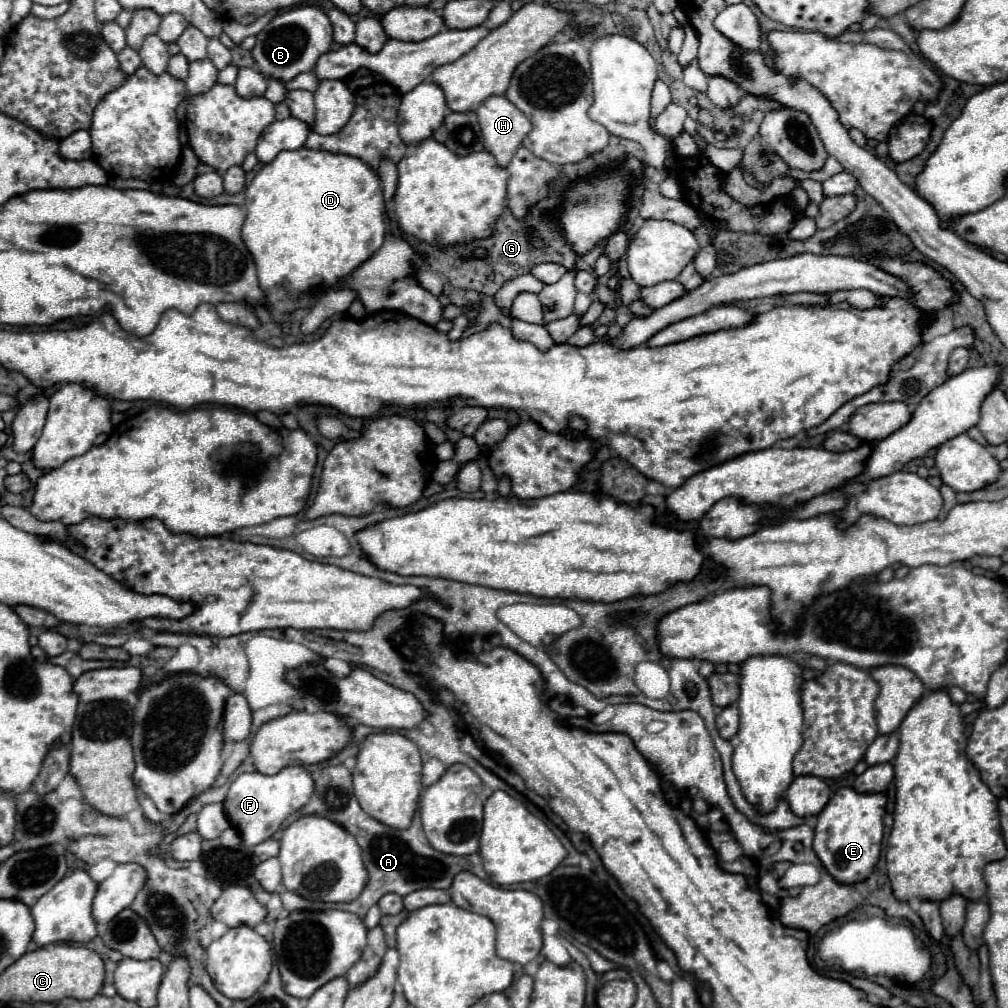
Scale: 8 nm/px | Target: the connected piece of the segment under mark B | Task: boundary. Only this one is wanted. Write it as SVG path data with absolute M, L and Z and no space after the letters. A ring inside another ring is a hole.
M298 6L286 10L272 18L272 22L256 36L256 46L252 48L254 62L264 76L292 80L296 74L310 72L320 54L330 50L332 44L332 22L324 10L318 6Z

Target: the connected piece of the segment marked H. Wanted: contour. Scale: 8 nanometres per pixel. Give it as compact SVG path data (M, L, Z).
M490 96L476 110L484 136L484 146L494 154L498 166L508 166L518 146L532 130L532 122L506 98Z

